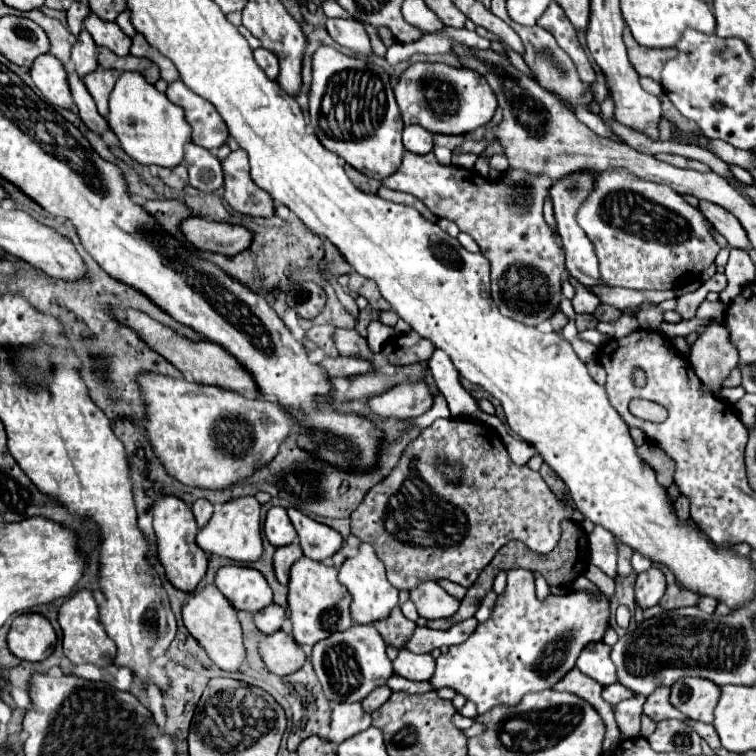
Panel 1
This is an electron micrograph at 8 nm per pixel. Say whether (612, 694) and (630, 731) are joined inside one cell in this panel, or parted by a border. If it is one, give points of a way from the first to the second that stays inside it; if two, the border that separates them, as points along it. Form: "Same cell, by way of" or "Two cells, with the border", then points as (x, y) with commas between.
Two cells, with the border (613, 707), (616, 706), (616, 704), (623, 702), (624, 700), (630, 699), (634, 695)

